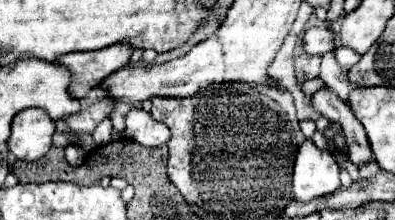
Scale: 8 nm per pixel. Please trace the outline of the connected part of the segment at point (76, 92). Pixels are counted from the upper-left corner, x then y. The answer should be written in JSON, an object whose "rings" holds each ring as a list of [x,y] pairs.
{"rings":[[[121,41],[115,45],[109,45],[99,51],[87,51],[87,53],[67,53],[59,57],[59,63],[67,65],[73,73],[71,83],[71,95],[81,99],[85,97],[93,87],[97,87],[107,75],[123,69],[129,65],[133,47],[129,41]]]}

